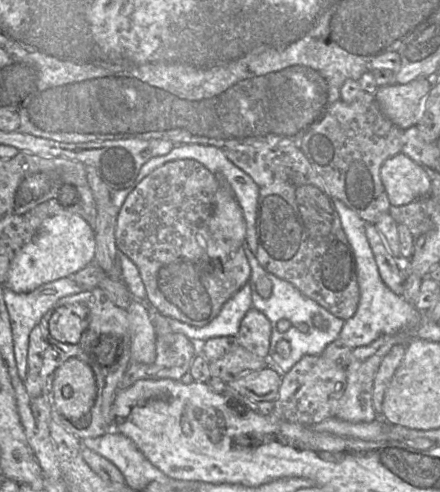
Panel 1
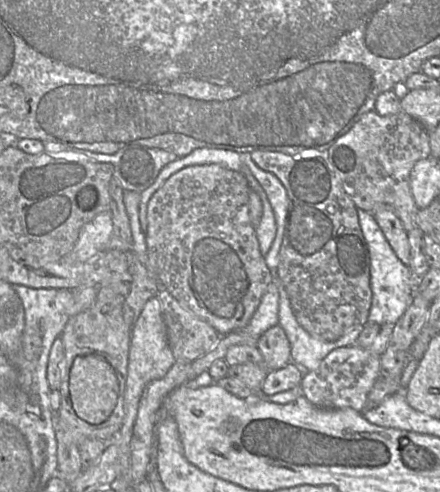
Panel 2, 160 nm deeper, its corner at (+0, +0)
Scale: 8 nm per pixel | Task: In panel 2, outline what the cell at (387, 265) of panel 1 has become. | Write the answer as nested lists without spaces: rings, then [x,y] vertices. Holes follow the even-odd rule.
[[[380,208],[372,213],[398,259],[410,267],[410,246],[407,230],[391,208]]]

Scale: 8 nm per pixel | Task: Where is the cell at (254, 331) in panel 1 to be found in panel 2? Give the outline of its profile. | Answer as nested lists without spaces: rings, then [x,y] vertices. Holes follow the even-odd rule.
[[[275,325],[258,337],[257,349],[267,369],[278,370],[291,362],[291,345],[280,325]]]

